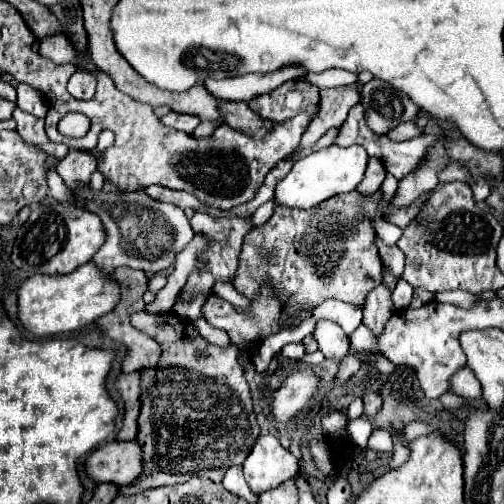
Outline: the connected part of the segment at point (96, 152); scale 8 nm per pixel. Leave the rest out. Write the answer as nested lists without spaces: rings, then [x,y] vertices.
[[[104,130],[101,132],[98,138],[97,146],[94,148],[91,153],[99,160],[103,152],[113,144],[114,142],[114,133],[110,130]]]

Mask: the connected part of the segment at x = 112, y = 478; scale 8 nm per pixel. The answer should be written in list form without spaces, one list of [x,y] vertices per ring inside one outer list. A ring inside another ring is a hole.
[[[113,440],[97,448],[85,462],[89,476],[95,482],[113,482],[113,484],[131,484],[143,472],[139,442],[135,440]]]

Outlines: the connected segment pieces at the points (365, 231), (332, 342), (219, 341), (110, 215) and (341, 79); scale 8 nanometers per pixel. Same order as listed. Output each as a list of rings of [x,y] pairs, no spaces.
[[[355,190],[331,196],[325,200],[325,206],[317,204],[309,210],[277,206],[265,224],[255,226],[245,236],[233,286],[249,300],[255,300],[263,286],[271,286],[273,296],[283,300],[287,318],[301,316],[329,298],[363,306],[367,292],[381,284],[383,262],[379,262],[373,230],[381,200],[381,190],[371,196]]]
[[[319,320],[313,336],[317,338],[319,350],[325,354],[325,358],[341,362],[349,354],[349,350],[351,350],[347,334],[335,322]]]
[[[199,318],[197,322],[195,322],[195,328],[197,328],[197,332],[207,340],[207,342],[211,342],[211,344],[217,344],[217,346],[227,346],[227,334],[225,332],[221,332],[221,330],[215,330],[215,328],[211,328],[203,318]]]
[[[87,186],[83,188],[83,192],[71,192],[71,196],[103,220],[107,240],[93,256],[93,260],[105,272],[111,272],[121,266],[139,268],[143,272],[165,270],[175,264],[175,256],[195,236],[181,208],[175,208],[175,204],[153,200],[145,192],[117,192],[117,190],[95,192],[93,188]]]
[[[325,70],[321,74],[307,74],[307,82],[315,84],[317,88],[339,88],[357,82],[357,74],[347,70]]]

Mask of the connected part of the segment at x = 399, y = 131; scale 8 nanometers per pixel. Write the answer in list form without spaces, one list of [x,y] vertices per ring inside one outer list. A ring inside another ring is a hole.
[[[411,120],[411,122],[403,122],[403,124],[395,126],[395,128],[391,128],[391,132],[387,132],[387,138],[395,140],[395,142],[403,142],[403,140],[409,140],[409,138],[413,138],[417,134],[419,134],[419,130],[415,126],[415,120]]]

